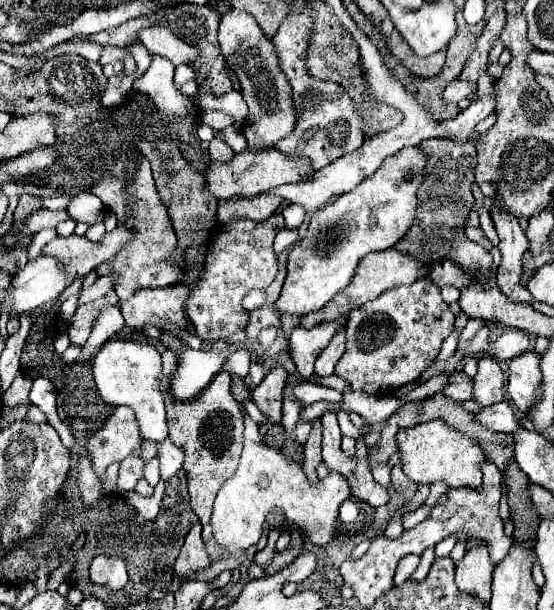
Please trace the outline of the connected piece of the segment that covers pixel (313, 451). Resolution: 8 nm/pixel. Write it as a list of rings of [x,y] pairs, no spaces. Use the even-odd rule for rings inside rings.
[[[320,421],[314,423],[312,433],[310,433],[310,437],[308,437],[306,445],[304,445],[304,465],[302,465],[302,469],[306,471],[306,477],[310,479],[310,483],[318,481],[318,477],[316,477],[316,465],[322,461],[322,457],[320,457],[322,429],[320,429],[320,425],[322,425]]]

